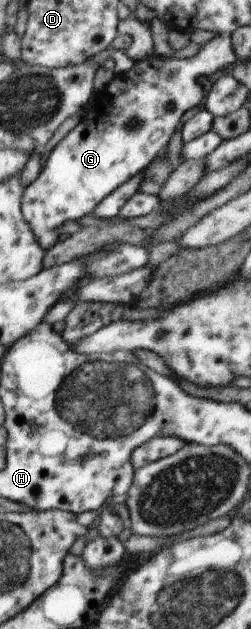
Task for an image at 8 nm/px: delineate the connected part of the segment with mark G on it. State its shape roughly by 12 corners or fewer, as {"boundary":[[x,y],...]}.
{"boundary":[[219,33],[191,58],[135,61],[96,94],[21,194],[41,248],[163,154]]}

